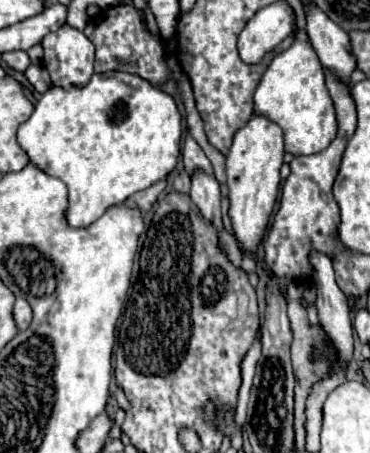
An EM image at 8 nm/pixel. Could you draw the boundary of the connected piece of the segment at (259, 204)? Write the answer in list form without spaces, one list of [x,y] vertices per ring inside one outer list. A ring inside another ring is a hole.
[[[254,113],[250,121],[234,133],[230,153],[226,157],[226,175],[228,175],[228,197],[230,197],[230,219],[238,241],[252,255],[264,233],[274,209],[274,201],[280,187],[280,165],[284,157],[284,139],[282,129],[264,115]]]

